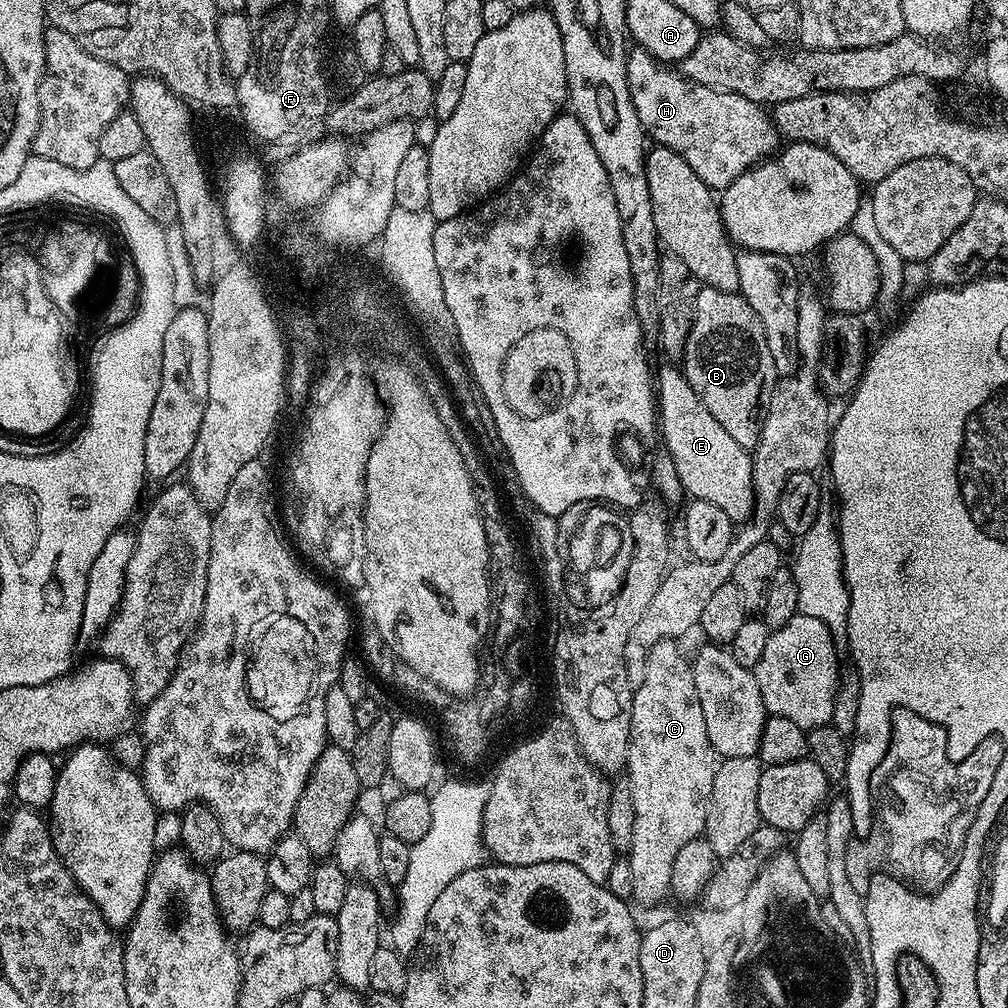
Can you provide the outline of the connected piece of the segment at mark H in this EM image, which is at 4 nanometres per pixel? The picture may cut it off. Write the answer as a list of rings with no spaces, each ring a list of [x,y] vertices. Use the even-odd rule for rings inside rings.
[[[629,51],[626,78],[630,98],[634,98],[634,110],[638,110],[638,122],[642,122],[645,133],[651,139],[653,136],[659,147],[674,150],[674,154],[686,158],[690,170],[708,188],[729,188],[753,164],[771,157],[781,147],[782,137],[771,115],[761,105],[742,98],[742,94],[702,86],[668,68],[671,67],[655,60],[649,52]]]

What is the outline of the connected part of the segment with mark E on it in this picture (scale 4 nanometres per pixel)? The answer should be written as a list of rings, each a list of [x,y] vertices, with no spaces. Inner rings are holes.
[[[664,362],[660,369],[654,372],[654,391],[658,409],[658,436],[666,447],[667,456],[674,462],[674,470],[678,470],[678,478],[682,482],[685,493],[691,499],[714,502],[734,522],[743,522],[753,515],[755,490],[752,489],[752,458],[749,449],[738,446],[734,437],[720,425],[702,406],[702,398],[694,394],[694,386],[684,377],[683,371],[675,363]]]

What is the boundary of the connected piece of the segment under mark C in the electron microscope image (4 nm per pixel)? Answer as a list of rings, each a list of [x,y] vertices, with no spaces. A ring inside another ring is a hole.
[[[676,640],[654,642],[644,663],[644,681],[632,694],[630,714],[630,750],[626,778],[634,794],[634,842],[628,848],[626,859],[633,879],[631,899],[640,904],[656,904],[672,887],[674,858],[686,842],[703,833],[706,814],[710,806],[710,789],[714,787],[714,774],[718,757],[706,738],[706,722],[702,719],[702,702],[694,690],[692,665],[680,653]]]

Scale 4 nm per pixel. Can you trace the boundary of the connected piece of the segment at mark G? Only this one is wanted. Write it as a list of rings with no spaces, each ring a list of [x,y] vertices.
[[[797,615],[786,626],[769,631],[766,650],[755,666],[758,690],[771,715],[790,718],[805,730],[831,724],[836,698],[841,691],[838,646],[818,618]]]

